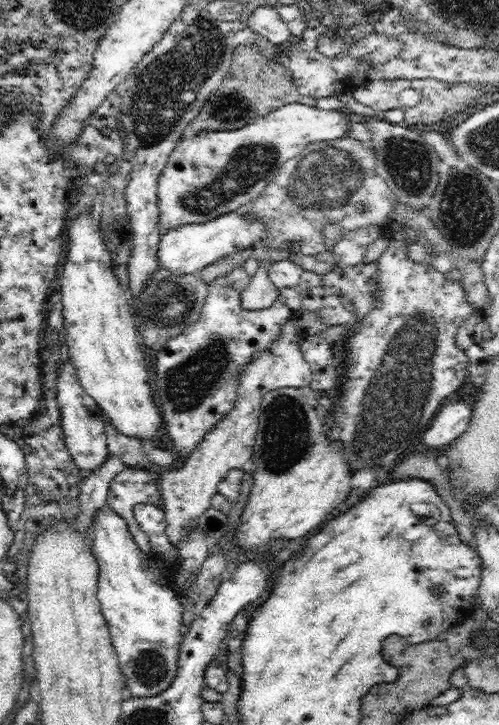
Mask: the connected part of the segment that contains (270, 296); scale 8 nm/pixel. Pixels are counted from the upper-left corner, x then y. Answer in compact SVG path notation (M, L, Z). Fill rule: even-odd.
M264 259L259 262L255 275L240 294L240 302L244 309L268 308L278 298L279 288L267 278L268 266L272 266L272 264L274 264L272 259Z

